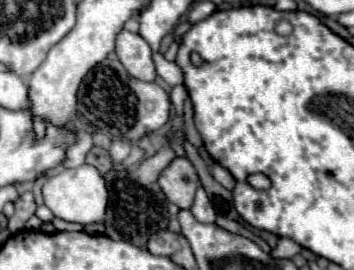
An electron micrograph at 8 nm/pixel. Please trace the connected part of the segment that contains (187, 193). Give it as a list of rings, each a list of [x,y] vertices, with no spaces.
[[[177,157],[161,173],[159,185],[171,203],[175,203],[181,209],[189,209],[193,205],[197,189],[197,173],[187,157]]]

